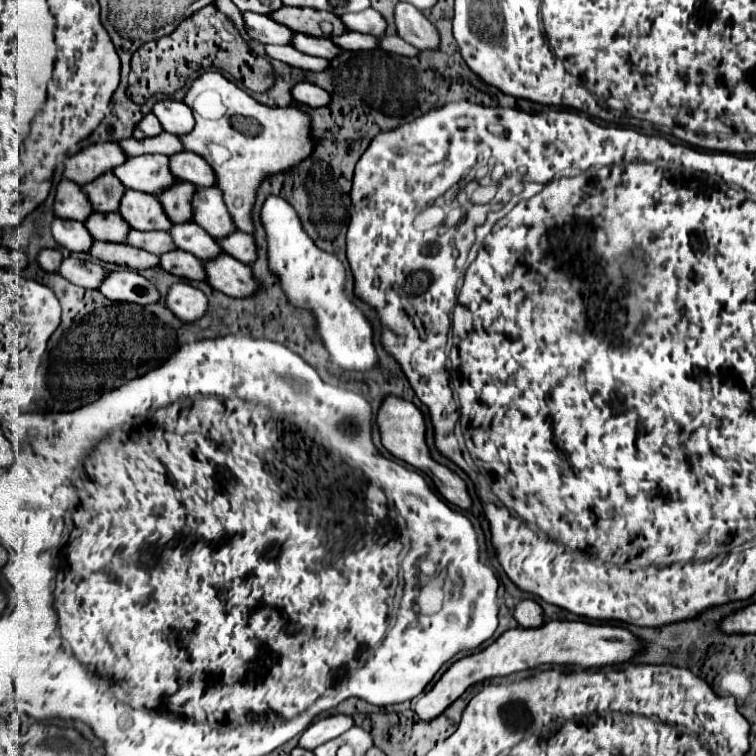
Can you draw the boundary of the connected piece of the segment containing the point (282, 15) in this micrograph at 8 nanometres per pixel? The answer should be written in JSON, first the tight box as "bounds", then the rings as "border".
{"bounds":[269,7,345,37],"border":[[[281,7],[269,15],[277,23],[289,27],[291,31],[301,31],[313,37],[329,37],[341,35],[345,25],[341,19],[329,11],[317,11],[311,7]]]}

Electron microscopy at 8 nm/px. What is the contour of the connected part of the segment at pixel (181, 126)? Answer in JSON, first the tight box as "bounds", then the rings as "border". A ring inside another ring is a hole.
{"bounds":[153,99,195,135],"border":[[[163,99],[153,105],[153,115],[159,119],[163,131],[169,131],[173,135],[189,133],[195,125],[193,113],[183,101],[175,99]]]}

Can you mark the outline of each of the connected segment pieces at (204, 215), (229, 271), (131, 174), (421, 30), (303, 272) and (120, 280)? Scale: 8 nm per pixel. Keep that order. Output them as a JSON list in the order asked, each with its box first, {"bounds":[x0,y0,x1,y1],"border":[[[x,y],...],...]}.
[{"bounds":[193,187,233,239],"border":[[[203,187],[201,193],[205,193],[207,201],[199,199],[199,193],[193,195],[193,221],[201,225],[209,235],[219,239],[221,235],[229,235],[233,229],[233,221],[229,219],[229,213],[225,211],[225,203],[221,199],[221,191],[217,187]]]},{"bounds":[203,253,257,295],"border":[[[227,253],[203,261],[203,269],[207,273],[207,283],[225,295],[247,295],[257,289],[257,283],[253,283],[251,277],[251,267]]]},{"bounds":[113,155,175,195],"border":[[[165,155],[129,157],[123,165],[115,167],[113,173],[127,189],[145,191],[153,195],[175,181],[175,177],[169,171]]]},{"bounds":[395,3,439,49],"border":[[[409,3],[395,5],[395,25],[397,25],[397,33],[417,49],[437,47],[439,43],[437,29],[417,7]]]},{"bounds":[261,195,379,371],"border":[[[267,195],[261,207],[261,225],[267,239],[267,265],[279,279],[287,301],[295,309],[311,311],[315,317],[315,333],[323,341],[329,361],[345,371],[371,371],[379,367],[373,345],[373,327],[363,311],[345,295],[345,265],[337,255],[321,251],[303,229],[301,219],[291,203],[281,195]]]},{"bounds":[99,271,159,305],"border":[[[109,271],[101,281],[99,291],[111,301],[129,301],[137,305],[149,305],[159,299],[157,289],[137,271]]]}]

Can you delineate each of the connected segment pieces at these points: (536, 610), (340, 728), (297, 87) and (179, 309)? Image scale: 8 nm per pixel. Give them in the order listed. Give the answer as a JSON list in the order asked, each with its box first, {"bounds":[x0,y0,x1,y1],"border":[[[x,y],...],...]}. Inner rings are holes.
[{"bounds":[513,599,545,627],"border":[[[523,599],[515,605],[513,617],[517,619],[517,623],[521,627],[539,627],[545,619],[543,619],[543,609],[539,607],[539,603],[535,603],[533,599]]]},{"bounds":[299,715,353,749],"border":[[[331,715],[331,717],[323,717],[313,721],[301,735],[299,739],[299,747],[301,749],[315,749],[325,741],[331,741],[333,737],[339,737],[341,733],[345,733],[349,727],[353,725],[353,719],[347,715]]]},{"bounds":[291,81,329,107],"border":[[[299,81],[291,87],[291,95],[295,101],[311,105],[311,107],[323,107],[325,103],[329,103],[329,95],[325,89],[309,83],[309,81]]]},{"bounds":[165,281,207,321],"border":[[[179,281],[169,287],[165,295],[165,303],[175,313],[175,317],[179,317],[181,321],[197,321],[201,313],[205,313],[207,299],[203,291],[195,289],[189,283]]]}]

